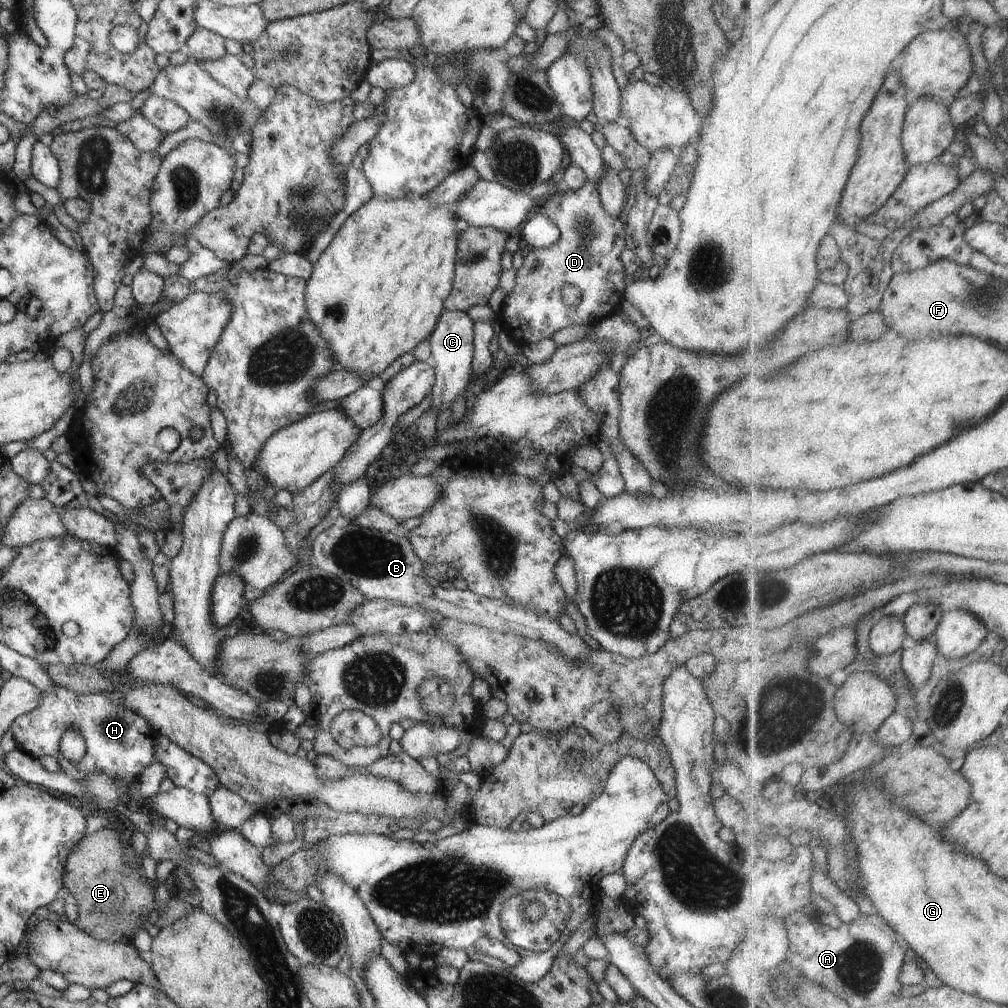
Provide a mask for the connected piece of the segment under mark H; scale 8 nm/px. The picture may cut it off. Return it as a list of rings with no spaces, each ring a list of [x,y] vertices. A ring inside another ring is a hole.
[[[55,684],[52,691],[43,691],[40,704],[33,711],[20,715],[12,722],[10,730],[16,748],[37,759],[42,756],[56,758],[61,770],[77,781],[86,774],[102,771],[116,777],[123,785],[129,785],[155,761],[153,754],[158,732],[145,718],[115,705],[100,693],[79,695]],[[70,727],[79,728],[86,743],[86,752],[78,760],[68,760],[59,748],[63,732]]]

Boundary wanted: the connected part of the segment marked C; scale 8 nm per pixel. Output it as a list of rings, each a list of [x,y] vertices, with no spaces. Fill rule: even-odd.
[[[443,309],[428,338],[431,344],[432,364],[435,368],[431,407],[436,407],[439,411],[446,406],[452,408],[452,403],[462,394],[464,388],[466,389],[468,385],[472,384],[474,323],[467,312]]]

